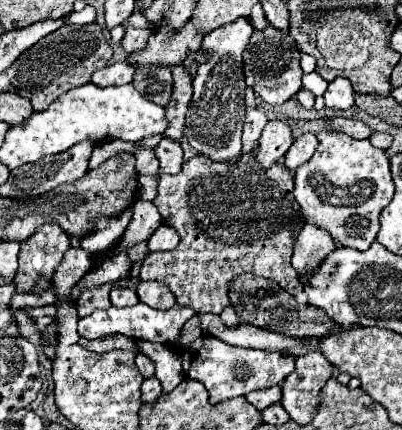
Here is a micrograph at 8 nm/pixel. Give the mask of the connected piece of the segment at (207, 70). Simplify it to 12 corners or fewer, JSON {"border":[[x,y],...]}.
{"border":[[252,24],[206,34],[184,136],[216,162],[242,150]]}

